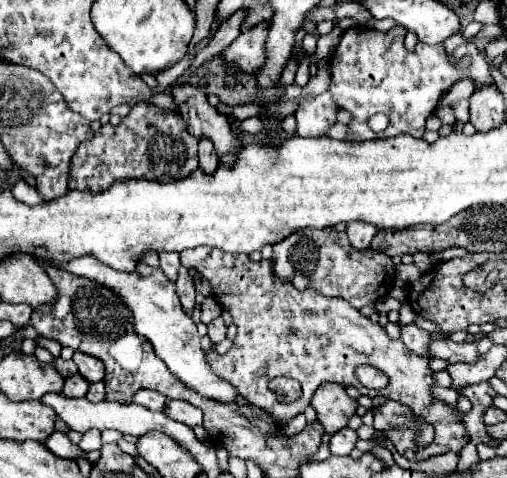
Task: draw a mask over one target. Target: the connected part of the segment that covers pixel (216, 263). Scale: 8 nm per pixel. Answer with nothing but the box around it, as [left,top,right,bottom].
[180,247,470,461]

